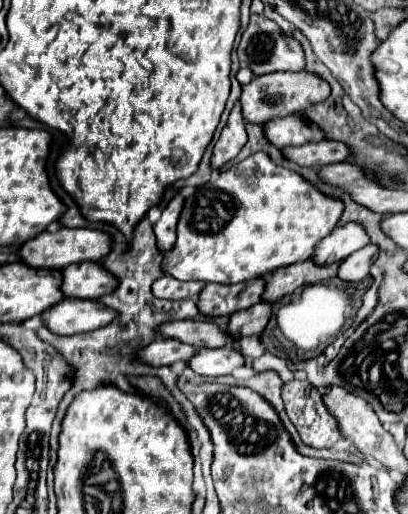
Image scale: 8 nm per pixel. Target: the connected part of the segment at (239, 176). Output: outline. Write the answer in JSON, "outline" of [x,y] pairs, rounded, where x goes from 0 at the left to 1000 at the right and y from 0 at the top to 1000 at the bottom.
{"outline":[[[632,296],[593,311],[583,323],[539,335],[534,346],[485,362],[471,381],[456,385],[431,440],[431,475],[397,506],[397,529],[426,537],[441,549],[495,545],[529,553],[583,553],[676,521],[745,510],[765,498],[775,475],[799,463],[838,420],[838,393],[784,377],[760,354],[716,331],[676,323],[657,300]]]}

